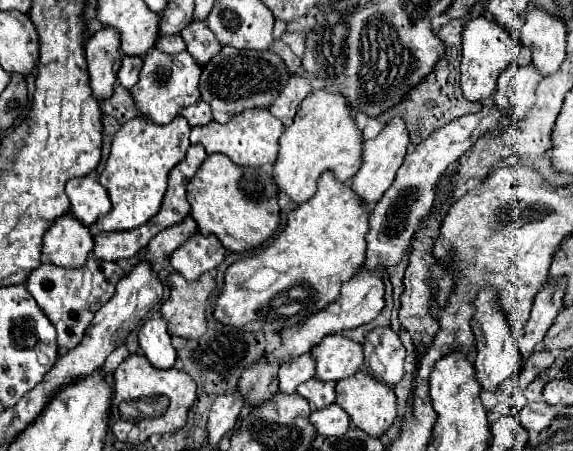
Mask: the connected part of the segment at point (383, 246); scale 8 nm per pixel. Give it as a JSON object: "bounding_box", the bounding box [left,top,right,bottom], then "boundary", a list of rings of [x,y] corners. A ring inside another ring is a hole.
{"bounding_box":[365,104,501,270],"boundary":[[[487,104],[483,110],[457,118],[451,124],[439,128],[433,132],[427,140],[423,140],[413,152],[405,156],[403,166],[399,168],[393,184],[387,188],[383,198],[373,206],[371,212],[371,232],[367,234],[367,260],[365,268],[375,270],[381,266],[395,266],[403,256],[409,252],[413,234],[417,232],[417,226],[423,216],[429,214],[433,206],[433,196],[435,196],[435,184],[439,176],[459,160],[475,142],[481,138],[487,130],[491,130],[495,124],[499,124],[501,114],[497,112],[497,106]]]}

